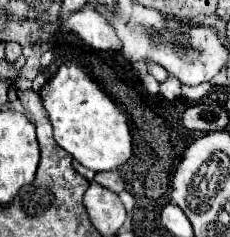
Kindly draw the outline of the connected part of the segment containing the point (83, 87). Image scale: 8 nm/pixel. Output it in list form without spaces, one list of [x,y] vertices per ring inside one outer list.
[[[78,60],[64,62],[56,76],[42,86],[40,96],[54,128],[54,140],[82,166],[94,172],[106,172],[118,168],[132,156],[128,116],[112,102]]]

